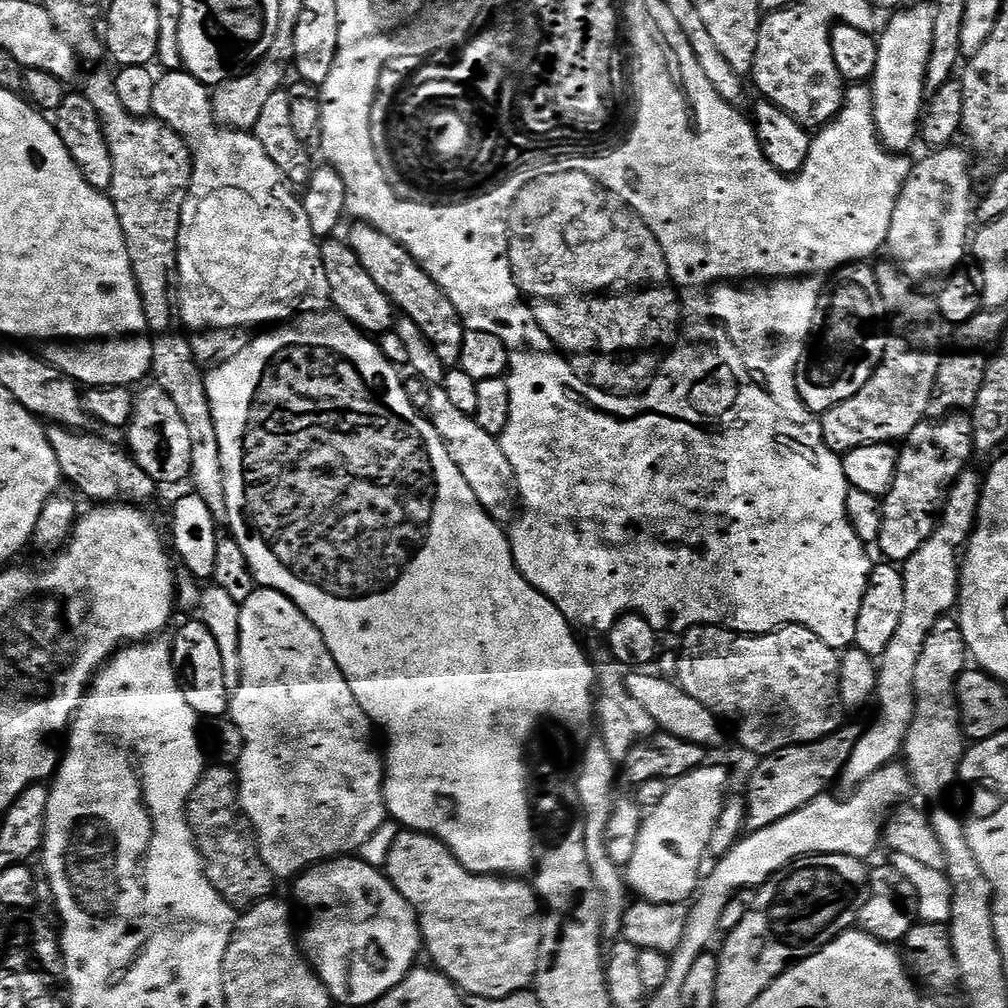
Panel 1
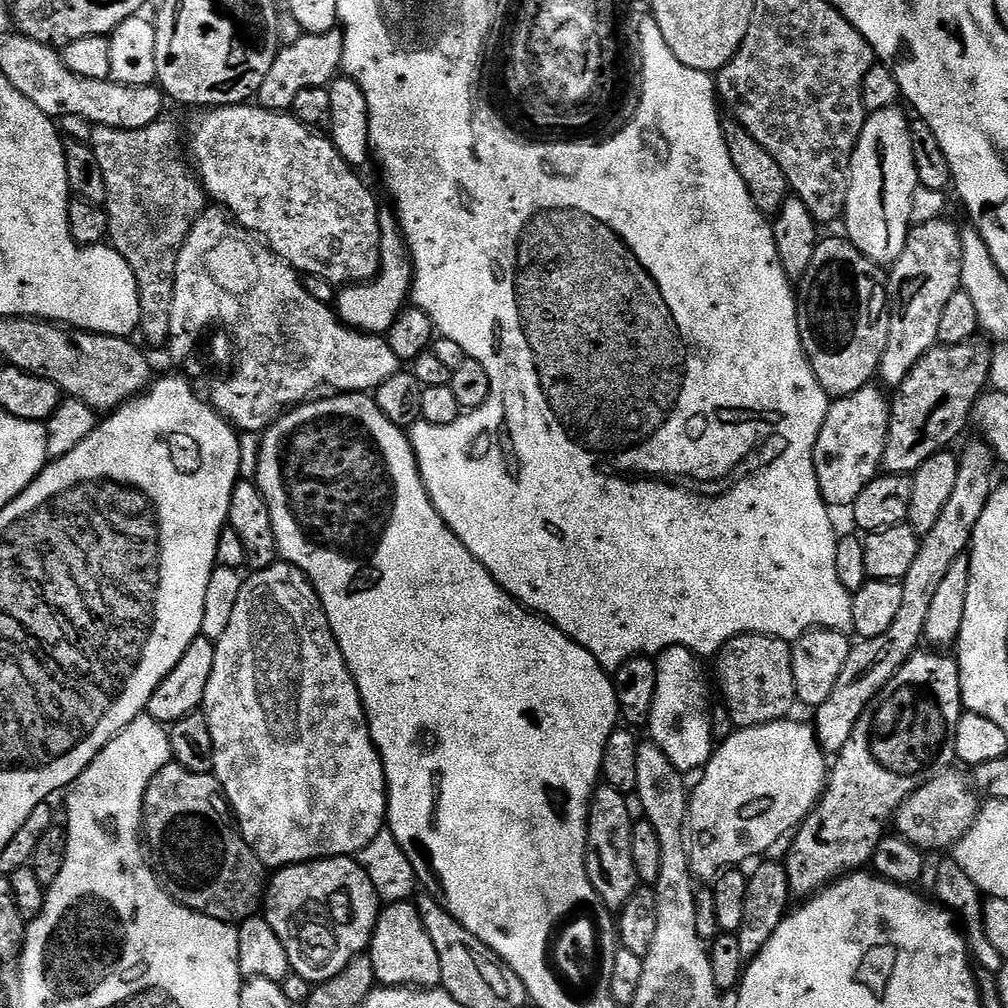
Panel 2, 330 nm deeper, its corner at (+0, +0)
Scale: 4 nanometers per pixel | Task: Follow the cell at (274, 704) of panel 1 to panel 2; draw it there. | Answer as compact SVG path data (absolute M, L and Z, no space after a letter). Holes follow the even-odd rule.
M283 562L271 564L261 572L252 572L238 594L238 603L234 605L234 615L230 617L230 626L226 626L226 634L222 634L215 645L214 670L210 670L210 682L206 686L202 711L210 722L214 775L224 787L224 796L238 821L244 840L254 850L254 854L258 854L262 863L272 870L288 868L291 864L310 864L314 860L326 860L329 856L355 857L360 854L386 828L388 783L384 761L368 729L368 719L358 686L346 666L346 658L330 630L324 607L306 574L294 565Z

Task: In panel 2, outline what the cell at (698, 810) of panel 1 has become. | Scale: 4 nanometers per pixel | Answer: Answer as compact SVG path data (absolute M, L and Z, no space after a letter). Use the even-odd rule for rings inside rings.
M785 718L733 733L721 748L719 745L713 751L702 769L700 785L690 792L686 828L689 833L696 832L696 837L693 835L690 840L690 851L692 875L697 881L715 881L729 866L740 866L743 860L755 861L768 854L763 852L770 851L784 835L787 837L799 828L819 804L830 775L829 757L820 747L820 739L811 723L799 724L796 718Z

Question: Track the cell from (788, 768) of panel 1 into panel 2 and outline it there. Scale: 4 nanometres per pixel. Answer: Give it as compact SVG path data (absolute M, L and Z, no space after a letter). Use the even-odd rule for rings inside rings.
M975 438L964 449L959 449L958 459L958 482L954 485L954 494L950 494L950 499L946 501L946 510L942 510L942 518L938 518L938 523L934 525L934 530L926 534L920 541L918 558L914 558L914 563L910 565L910 571L904 575L902 581L902 606L898 609L898 615L894 618L890 630L886 634L878 634L878 638L869 640L860 640L855 645L846 658L846 667L842 669L842 675L838 677L838 683L835 684L830 698L822 702L820 708L815 709L814 727L816 736L820 739L820 747L828 754L839 754L847 744L852 741L853 736L861 727L866 713L873 707L874 701L884 691L886 685L891 682L896 671L911 658L912 653L921 647L924 640L924 627L926 626L926 617L934 599L934 593L938 591L938 585L942 583L942 577L950 570L950 562L954 558L965 555L969 551L974 526L978 526L978 518L982 518L982 510L986 510L986 502L992 496L994 481L992 481L992 467L997 467L998 461L992 451L992 447L985 444L983 439Z

